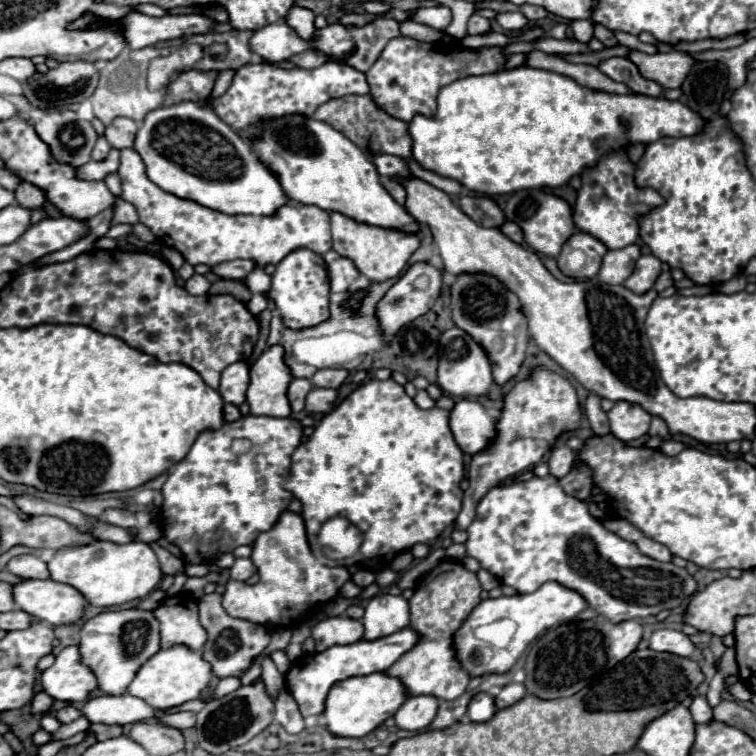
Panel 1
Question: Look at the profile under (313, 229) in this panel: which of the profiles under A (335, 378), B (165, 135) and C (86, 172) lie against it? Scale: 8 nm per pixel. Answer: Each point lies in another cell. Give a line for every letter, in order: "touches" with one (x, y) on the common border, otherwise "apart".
A: apart
B: touches (194, 200)
C: touches (119, 160)

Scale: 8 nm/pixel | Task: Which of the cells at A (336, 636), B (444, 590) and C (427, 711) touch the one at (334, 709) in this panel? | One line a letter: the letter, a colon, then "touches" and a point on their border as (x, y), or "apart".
A: apart
B: touches (399, 680)
C: touches (400, 706)

